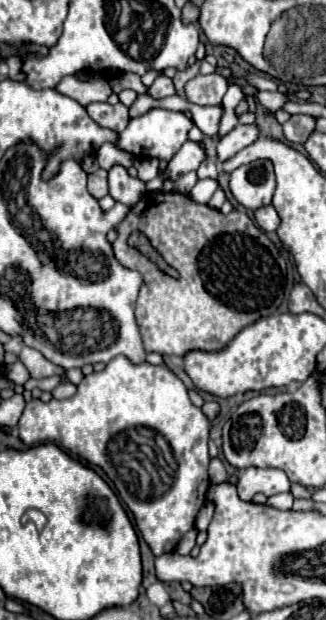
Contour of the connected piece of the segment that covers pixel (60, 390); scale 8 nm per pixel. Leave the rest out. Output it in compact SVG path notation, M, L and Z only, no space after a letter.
M62 383L62 385L58 385L54 391L52 391L52 397L54 399L68 399L68 397L72 397L76 393L76 385L72 385L72 383Z

